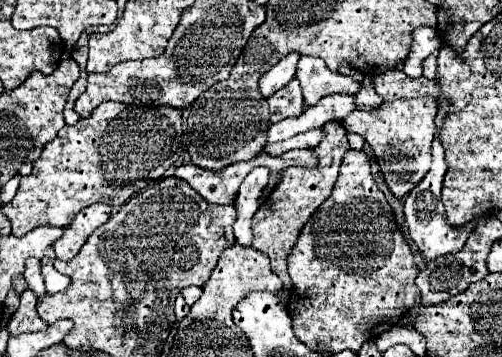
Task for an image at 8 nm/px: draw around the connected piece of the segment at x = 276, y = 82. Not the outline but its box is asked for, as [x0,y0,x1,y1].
[259,53,299,99]

